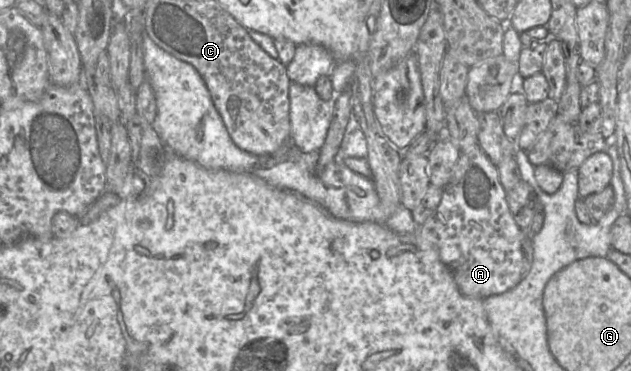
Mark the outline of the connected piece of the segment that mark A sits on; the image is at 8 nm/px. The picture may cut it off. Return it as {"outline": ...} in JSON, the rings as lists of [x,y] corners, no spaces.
{"outline":[[[479,144],[460,155],[435,213],[416,232],[416,244],[421,249],[434,249],[464,296],[485,299],[502,294],[522,280],[523,232],[512,217],[507,193],[499,180],[498,166],[492,163]]]}

